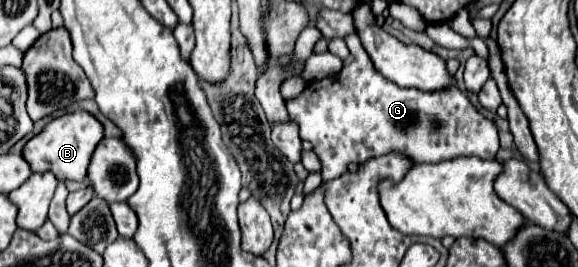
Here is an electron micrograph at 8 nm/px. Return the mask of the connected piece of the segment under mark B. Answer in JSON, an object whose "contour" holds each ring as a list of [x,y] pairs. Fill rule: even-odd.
{"contour":[[[78,109],[58,119],[52,119],[36,137],[32,137],[24,147],[24,159],[30,163],[32,171],[52,171],[60,181],[82,181],[86,177],[90,157],[102,137],[102,123],[88,111]]]}

